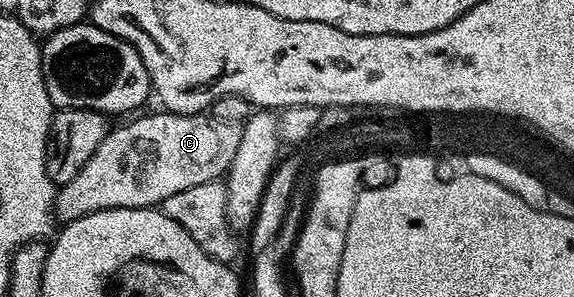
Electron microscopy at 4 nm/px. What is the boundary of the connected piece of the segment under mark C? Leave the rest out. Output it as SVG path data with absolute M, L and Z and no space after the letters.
M145 112L140 115L145 117L137 116L135 119L125 120L128 122L117 129L116 126L109 128L106 139L98 143L98 151L94 151L86 167L82 167L82 171L78 171L78 175L70 179L70 183L59 186L54 210L57 222L67 223L74 219L82 219L94 211L107 209L156 207L170 199L170 195L178 195L178 191L190 191L190 187L220 181L227 174L230 163L234 163L234 155L238 152L241 131L239 124L223 122L204 113L159 112Z

